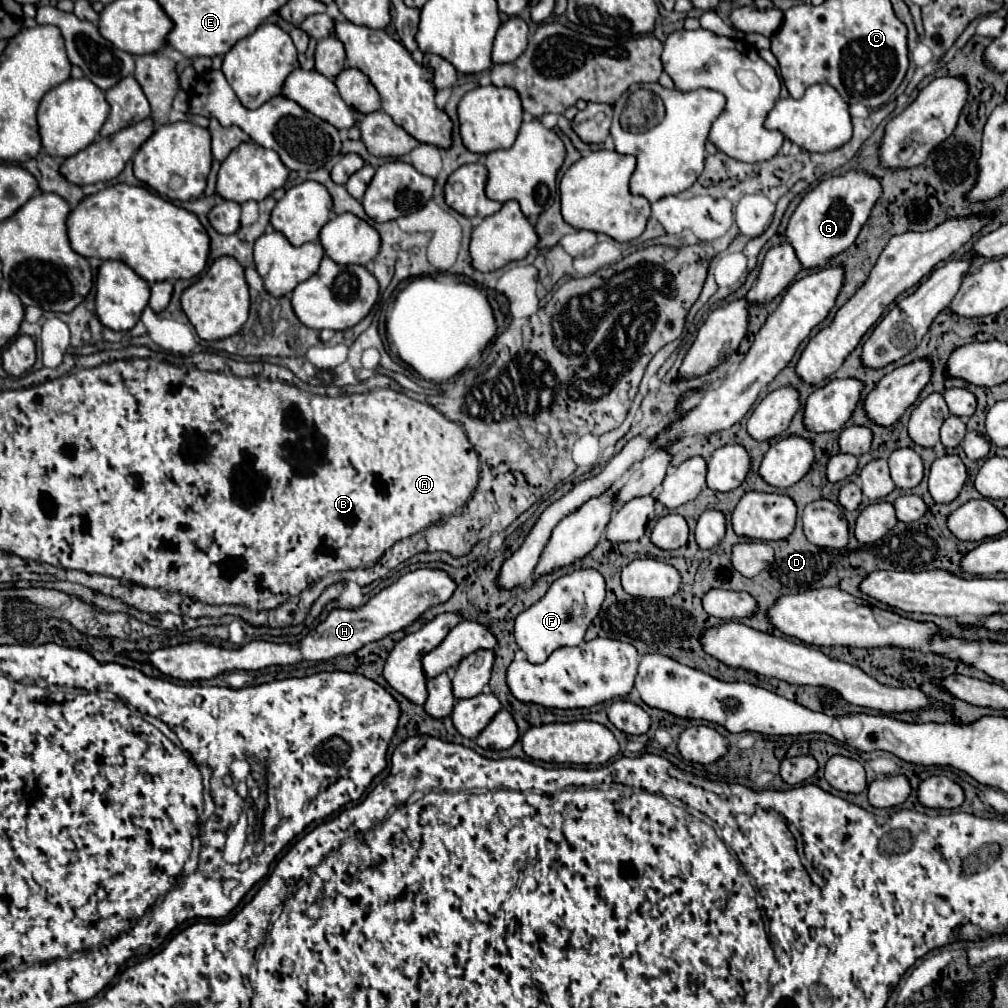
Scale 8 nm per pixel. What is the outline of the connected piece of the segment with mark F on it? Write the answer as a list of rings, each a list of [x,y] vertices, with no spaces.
[[[577,569],[553,581],[541,601],[515,619],[515,639],[531,663],[543,663],[559,647],[579,645],[589,623],[597,617],[605,599],[605,579],[597,569]]]

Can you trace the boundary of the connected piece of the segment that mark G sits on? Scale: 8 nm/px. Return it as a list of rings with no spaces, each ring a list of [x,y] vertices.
[[[847,171],[845,175],[839,177],[829,177],[825,181],[821,181],[817,187],[813,187],[799,203],[799,207],[795,209],[795,213],[789,219],[789,227],[787,227],[787,237],[791,241],[791,245],[797,251],[797,257],[801,261],[803,267],[823,267],[831,257],[839,255],[841,251],[845,251],[849,245],[853,245],[853,241],[857,239],[861,227],[867,223],[875,203],[881,197],[881,183],[875,175],[867,173],[867,171]]]

